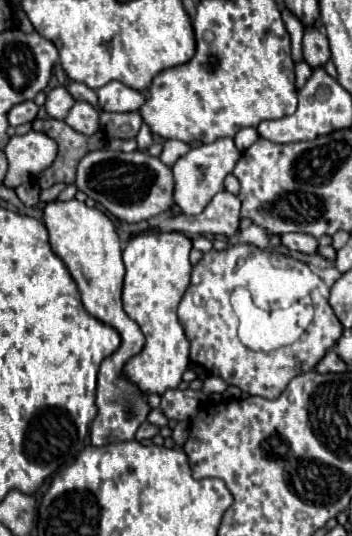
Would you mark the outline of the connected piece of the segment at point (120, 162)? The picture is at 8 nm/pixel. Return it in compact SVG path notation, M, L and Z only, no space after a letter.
M145 150L89 152L79 162L75 186L77 186L77 190L85 192L91 200L101 204L107 214L111 214L117 220L127 222L127 224L151 220L151 218L171 210L171 206L175 206L175 200L173 200L175 178L171 174L171 168L165 166L159 158L149 156Z

